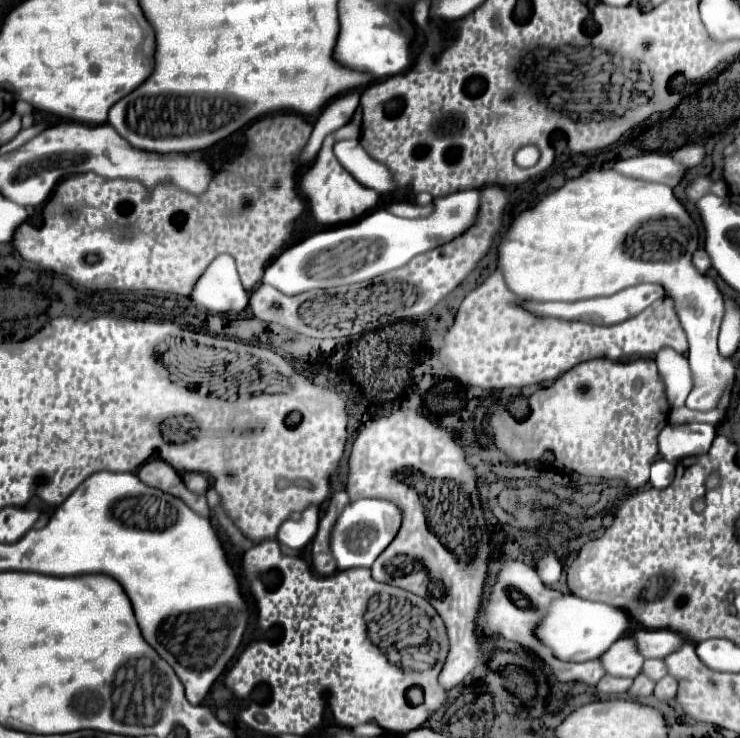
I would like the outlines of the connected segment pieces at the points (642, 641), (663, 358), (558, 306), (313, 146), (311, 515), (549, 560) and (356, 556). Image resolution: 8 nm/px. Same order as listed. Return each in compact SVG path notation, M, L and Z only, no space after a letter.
M636 630L632 636L644 658L666 658L686 642L684 636L672 634L672 630Z
M662 348L656 356L658 372L666 384L666 396L672 408L684 406L686 396L692 392L692 370L686 356L676 354L672 348Z
M638 284L632 288L626 288L614 296L606 298L588 298L578 302L528 302L528 310L538 316L550 316L550 318L564 318L564 320L584 320L592 324L618 324L622 320L628 320L636 314L640 314L644 308L648 308L658 298L664 298L664 288L658 284Z
M348 92L344 96L334 98L322 110L322 114L314 126L314 132L312 132L312 136L310 136L306 148L302 150L302 156L300 156L300 162L304 166L308 166L316 158L316 154L318 154L318 150L320 150L320 146L328 134L332 134L334 130L338 130L350 122L350 118L358 106L358 100L360 100L358 92Z
M310 506L308 510L302 512L302 518L288 520L280 526L280 534L276 539L279 544L284 544L288 548L304 548L316 534L318 528L318 506Z
M546 554L544 558L540 558L536 570L538 570L538 576L542 578L542 582L544 582L546 586L558 582L558 578L560 578L560 574L562 574L562 566L560 566L560 562L556 560L554 554Z
M382 498L358 500L346 506L332 530L332 544L330 544L332 554L338 562L338 570L348 570L358 566L370 568L376 556L380 556L384 548L388 548L392 538L396 538L396 530L400 530L400 522L402 522L400 508L394 502Z

